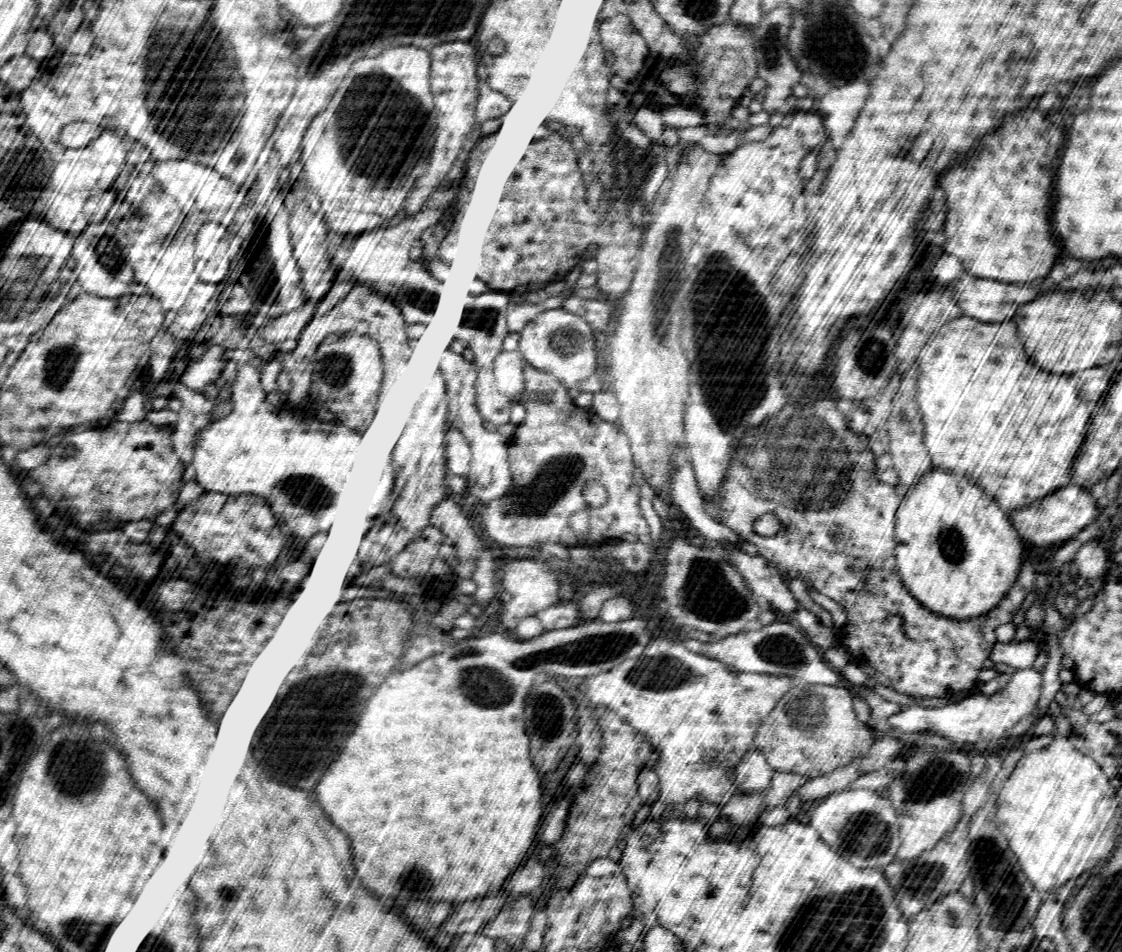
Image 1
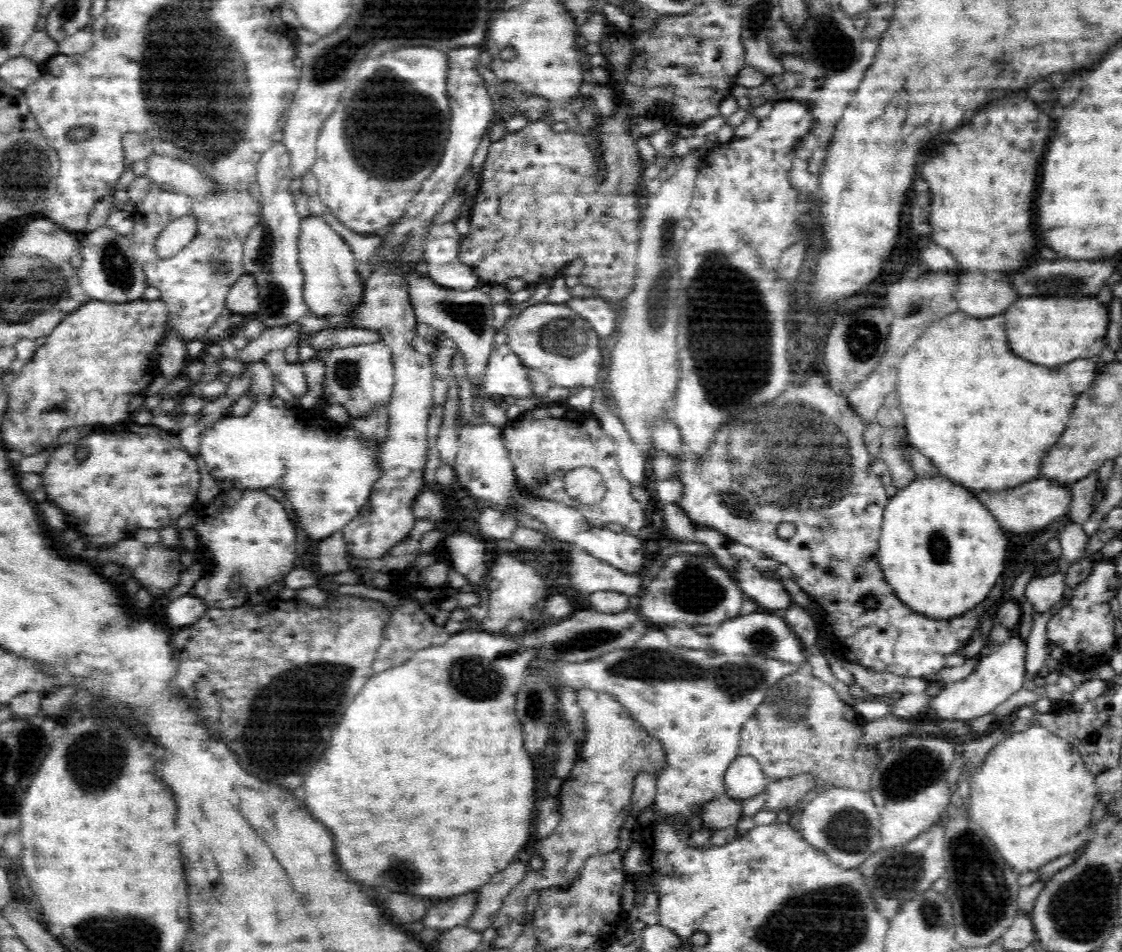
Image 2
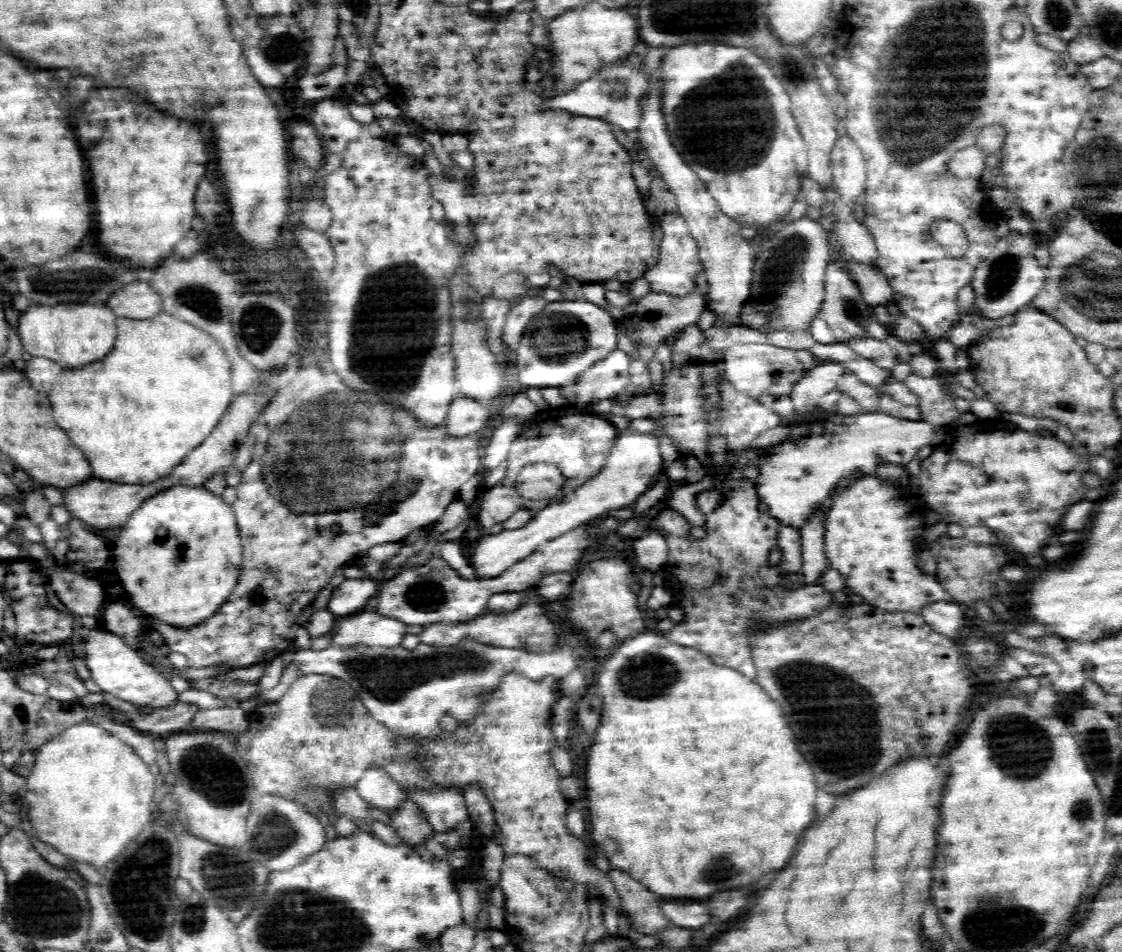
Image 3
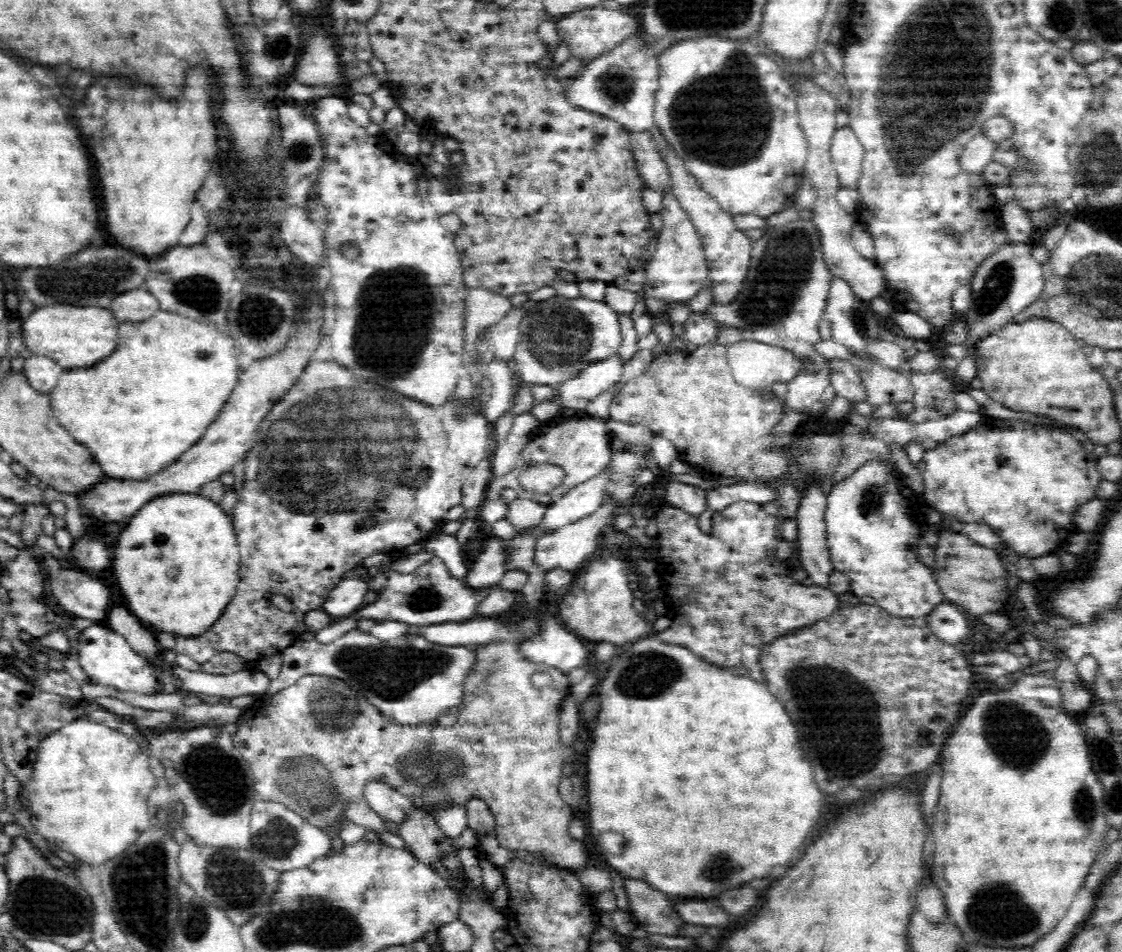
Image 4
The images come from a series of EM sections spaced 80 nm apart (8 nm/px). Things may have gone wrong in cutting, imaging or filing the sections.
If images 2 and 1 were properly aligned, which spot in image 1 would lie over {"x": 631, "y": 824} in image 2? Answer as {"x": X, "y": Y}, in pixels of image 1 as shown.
{"x": 636, "y": 826}

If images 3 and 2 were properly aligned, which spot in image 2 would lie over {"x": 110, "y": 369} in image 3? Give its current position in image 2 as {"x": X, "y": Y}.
{"x": 1011, "y": 369}

